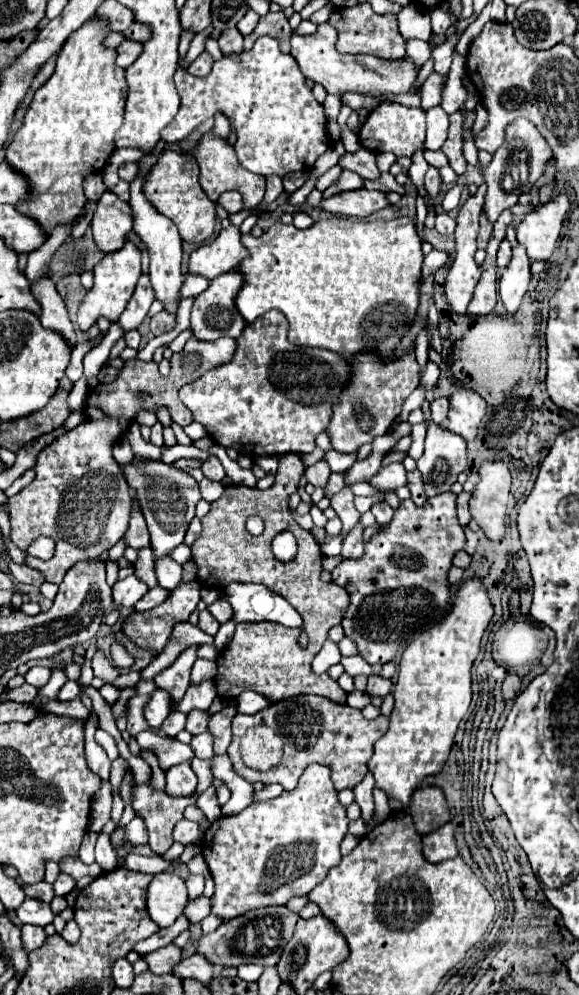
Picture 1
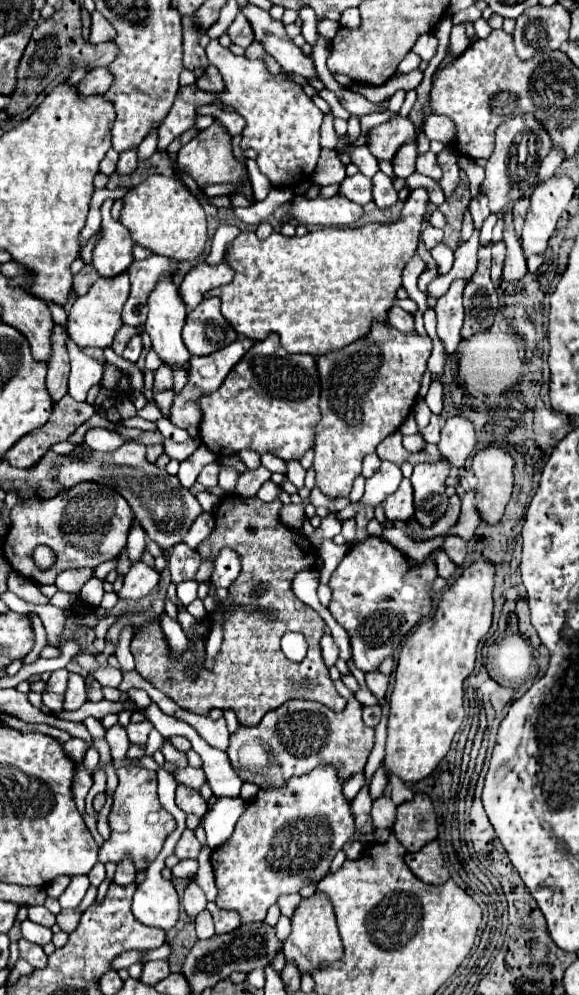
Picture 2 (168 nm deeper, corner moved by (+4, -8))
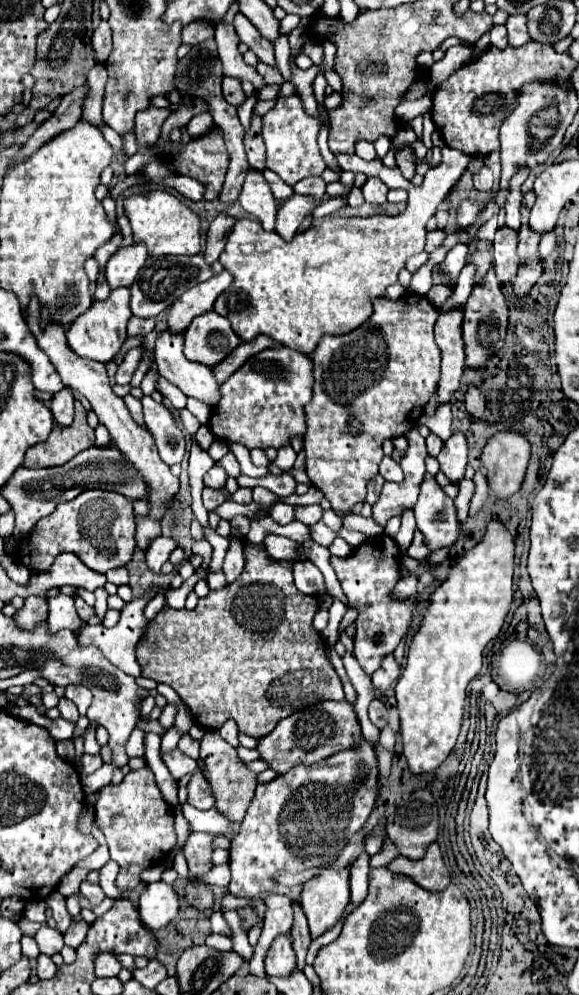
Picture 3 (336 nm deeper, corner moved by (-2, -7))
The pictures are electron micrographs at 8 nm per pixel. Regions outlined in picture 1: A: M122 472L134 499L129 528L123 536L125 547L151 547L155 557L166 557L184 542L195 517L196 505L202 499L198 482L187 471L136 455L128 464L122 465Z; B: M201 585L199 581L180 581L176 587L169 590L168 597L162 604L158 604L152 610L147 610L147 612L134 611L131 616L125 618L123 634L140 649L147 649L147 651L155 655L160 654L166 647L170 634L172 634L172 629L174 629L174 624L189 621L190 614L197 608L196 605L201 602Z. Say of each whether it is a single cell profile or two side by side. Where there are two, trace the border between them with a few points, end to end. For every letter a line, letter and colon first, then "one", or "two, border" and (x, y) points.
A: two, border (134, 501), (137, 503), (145, 520), (151, 546)
B: one

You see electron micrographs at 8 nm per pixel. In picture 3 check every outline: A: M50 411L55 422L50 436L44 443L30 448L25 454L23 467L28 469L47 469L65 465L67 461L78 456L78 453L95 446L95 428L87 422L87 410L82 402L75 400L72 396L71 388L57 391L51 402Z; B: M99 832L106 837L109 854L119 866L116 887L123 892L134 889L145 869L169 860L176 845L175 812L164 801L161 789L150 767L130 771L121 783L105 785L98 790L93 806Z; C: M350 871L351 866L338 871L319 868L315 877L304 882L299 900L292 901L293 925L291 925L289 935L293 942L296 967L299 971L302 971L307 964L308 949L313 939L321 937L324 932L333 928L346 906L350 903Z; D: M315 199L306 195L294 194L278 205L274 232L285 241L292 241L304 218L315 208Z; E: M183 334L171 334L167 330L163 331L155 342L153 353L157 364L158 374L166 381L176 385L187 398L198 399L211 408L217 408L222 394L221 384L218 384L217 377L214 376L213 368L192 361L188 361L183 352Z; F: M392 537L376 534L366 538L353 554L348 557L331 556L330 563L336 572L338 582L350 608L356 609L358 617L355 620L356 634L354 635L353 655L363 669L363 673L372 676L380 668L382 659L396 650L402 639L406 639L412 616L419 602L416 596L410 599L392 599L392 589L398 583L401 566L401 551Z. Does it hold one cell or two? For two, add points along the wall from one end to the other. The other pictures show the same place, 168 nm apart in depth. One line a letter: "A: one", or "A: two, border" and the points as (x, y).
A: two, border (75, 400), (73, 402), (74, 418), (72, 423), (68, 427), (55, 425)
B: one
C: two, border (299, 900), (307, 920), (312, 940)
D: one
E: one
F: one

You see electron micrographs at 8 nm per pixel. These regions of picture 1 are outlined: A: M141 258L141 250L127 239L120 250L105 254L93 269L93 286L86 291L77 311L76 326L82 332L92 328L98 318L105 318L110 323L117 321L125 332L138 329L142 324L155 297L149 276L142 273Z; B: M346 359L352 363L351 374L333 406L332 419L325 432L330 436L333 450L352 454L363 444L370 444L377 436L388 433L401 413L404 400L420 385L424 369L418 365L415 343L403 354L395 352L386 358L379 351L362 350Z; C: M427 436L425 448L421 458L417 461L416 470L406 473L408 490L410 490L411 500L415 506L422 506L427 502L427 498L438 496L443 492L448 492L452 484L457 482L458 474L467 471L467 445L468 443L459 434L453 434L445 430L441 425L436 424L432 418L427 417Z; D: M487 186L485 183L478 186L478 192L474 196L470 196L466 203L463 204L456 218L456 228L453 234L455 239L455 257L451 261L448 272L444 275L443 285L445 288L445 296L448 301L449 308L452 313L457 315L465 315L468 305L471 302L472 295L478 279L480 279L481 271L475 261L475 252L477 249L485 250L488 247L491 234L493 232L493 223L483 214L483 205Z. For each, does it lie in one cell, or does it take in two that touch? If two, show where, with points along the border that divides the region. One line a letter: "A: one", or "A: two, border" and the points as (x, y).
A: two, border (142, 273), (130, 297), (117, 321)
B: one
C: two, border (418, 469), (423, 483), (427, 497)
D: two, border (482, 212), (478, 218), (478, 230), (475, 237), (477, 248)

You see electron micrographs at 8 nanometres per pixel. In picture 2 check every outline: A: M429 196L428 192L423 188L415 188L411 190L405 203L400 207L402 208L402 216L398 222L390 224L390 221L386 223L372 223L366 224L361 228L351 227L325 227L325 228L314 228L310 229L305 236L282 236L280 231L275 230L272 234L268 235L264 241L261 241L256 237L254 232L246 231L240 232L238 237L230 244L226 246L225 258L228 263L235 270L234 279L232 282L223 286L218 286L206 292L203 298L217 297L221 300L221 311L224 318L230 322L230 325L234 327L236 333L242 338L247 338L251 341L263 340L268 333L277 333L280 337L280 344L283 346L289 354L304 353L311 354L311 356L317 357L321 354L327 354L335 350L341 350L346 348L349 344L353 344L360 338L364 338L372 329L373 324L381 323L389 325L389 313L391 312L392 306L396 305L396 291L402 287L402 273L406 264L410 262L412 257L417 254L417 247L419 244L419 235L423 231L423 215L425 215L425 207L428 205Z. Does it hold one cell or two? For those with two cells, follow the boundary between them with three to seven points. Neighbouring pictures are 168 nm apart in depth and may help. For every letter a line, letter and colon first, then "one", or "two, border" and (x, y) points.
A: one

